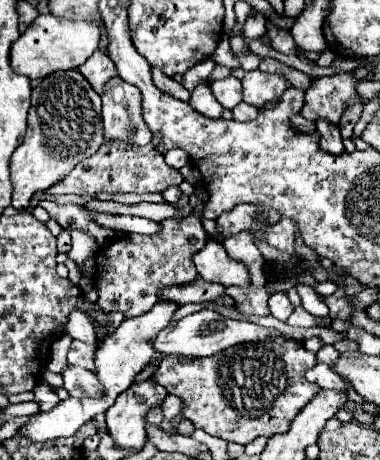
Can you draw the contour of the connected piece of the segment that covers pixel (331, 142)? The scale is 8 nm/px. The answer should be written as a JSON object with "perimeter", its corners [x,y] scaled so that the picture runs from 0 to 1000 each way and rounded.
{"perimeter":[[[837,259],[832,263],[832,280],[842,289],[842,320],[858,333],[895,333],[895,328],[905,328],[895,280],[884,272],[863,267],[858,259]]]}

